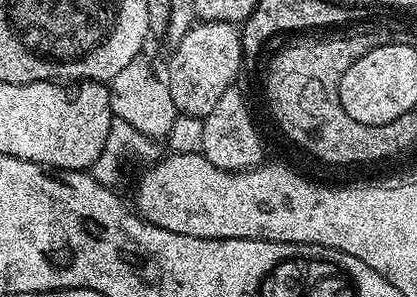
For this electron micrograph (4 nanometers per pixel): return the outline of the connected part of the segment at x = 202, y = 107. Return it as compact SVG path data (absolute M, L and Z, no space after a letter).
M200 21L182 37L182 41L171 48L166 80L170 95L181 116L193 115L196 121L214 109L222 93L232 87L240 75L244 63L244 50L240 44L240 27L222 21Z

